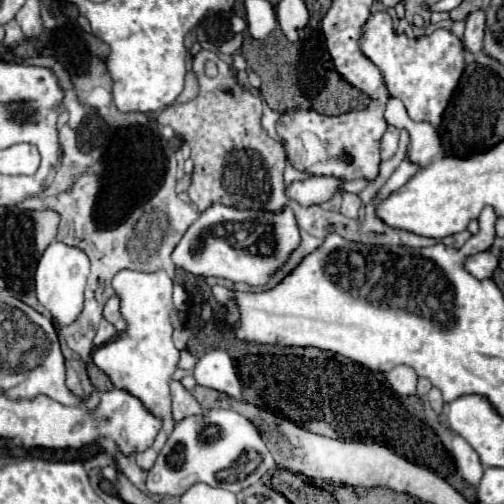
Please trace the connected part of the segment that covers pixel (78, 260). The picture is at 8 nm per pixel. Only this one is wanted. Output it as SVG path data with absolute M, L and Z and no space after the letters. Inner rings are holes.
M53 242L43 252L35 270L35 292L37 292L37 300L51 312L57 324L61 326L71 324L79 316L83 308L83 288L87 276L89 276L89 262L83 250L75 246L67 246L63 242Z

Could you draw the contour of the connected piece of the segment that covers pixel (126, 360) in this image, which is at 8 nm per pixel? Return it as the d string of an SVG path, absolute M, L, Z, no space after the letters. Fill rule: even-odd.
M121 270L119 274L115 274L113 278L113 290L119 296L121 304L119 304L119 312L123 316L123 320L127 322L127 328L111 342L99 346L93 352L93 362L99 370L103 370L109 380L113 382L115 388L119 390L127 390L129 394L135 394L135 398L139 398L143 402L143 406L147 406L147 410L151 410L151 414L155 414L163 426L155 438L155 442L135 454L137 464L143 470L149 470L155 464L155 458L159 456L159 450L163 448L163 444L167 442L175 422L171 418L171 396L169 396L169 380L171 374L177 368L177 360L179 360L179 350L175 348L171 334L171 312L175 310L173 300L171 300L171 292L173 292L173 280L165 274L165 272L137 272L137 270Z

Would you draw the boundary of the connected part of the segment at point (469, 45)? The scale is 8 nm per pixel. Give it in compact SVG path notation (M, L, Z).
M473 10L467 16L467 28L463 34L465 50L479 52L483 48L483 34L485 34L485 10Z

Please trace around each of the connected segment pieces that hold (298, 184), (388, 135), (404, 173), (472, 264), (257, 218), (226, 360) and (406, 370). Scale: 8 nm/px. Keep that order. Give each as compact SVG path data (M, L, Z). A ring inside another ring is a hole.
M307 178L307 180L295 180L289 188L287 188L287 196L297 200L301 206L313 206L313 204L321 204L325 200L329 200L333 196L333 192L341 186L343 182L337 178Z
M389 126L381 138L381 158L389 160L397 152L397 144L399 144L399 130L395 126Z
M405 156L405 160L401 162L401 166L399 166L399 168L395 170L395 174L389 178L389 182L379 190L379 196L387 196L387 194L399 190L399 186L405 186L419 170L421 170L421 166L415 164L415 162L411 162L411 160Z
M489 250L467 258L467 264L465 264L465 268L479 280L493 278L493 272L497 270L497 266L499 266L499 260Z
M213 204L191 224L181 242L173 250L175 266L195 276L219 276L231 282L263 286L299 244L297 220L287 206L279 214L237 210Z
M213 348L205 352L193 370L195 382L205 388L219 390L231 398L241 398L241 382L235 374L233 362L225 350Z
M397 366L397 368L393 368L391 372L387 372L387 380L389 380L391 388L399 396L415 394L417 374L415 374L415 370L411 370L411 366Z

